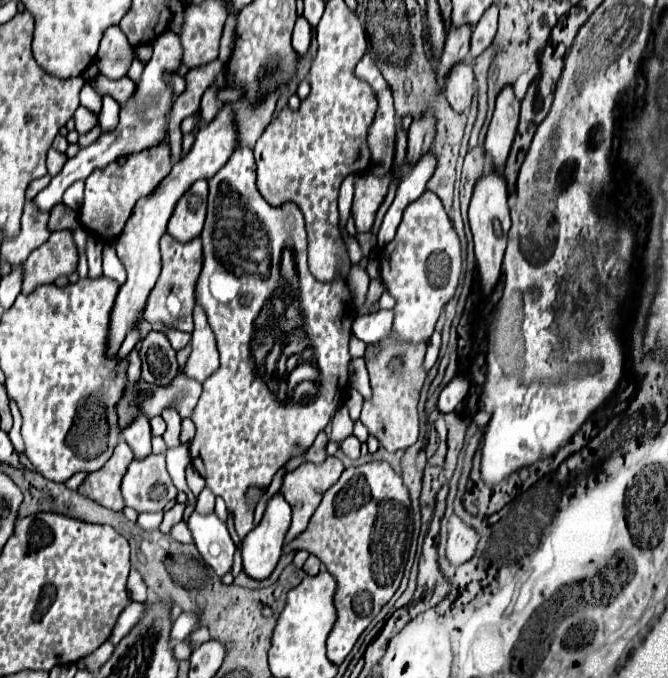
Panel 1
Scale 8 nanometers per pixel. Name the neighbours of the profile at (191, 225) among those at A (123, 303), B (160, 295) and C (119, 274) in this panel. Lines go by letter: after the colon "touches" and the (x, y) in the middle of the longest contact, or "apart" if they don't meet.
A: touches (179, 199)
B: touches (180, 241)
C: apart

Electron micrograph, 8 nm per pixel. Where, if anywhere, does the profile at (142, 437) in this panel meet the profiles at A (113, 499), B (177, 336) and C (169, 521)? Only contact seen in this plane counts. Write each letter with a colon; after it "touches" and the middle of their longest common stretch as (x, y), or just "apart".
A: touches (129, 446)
B: apart
C: apart

